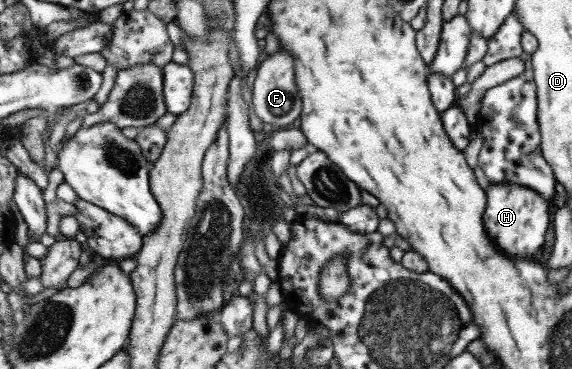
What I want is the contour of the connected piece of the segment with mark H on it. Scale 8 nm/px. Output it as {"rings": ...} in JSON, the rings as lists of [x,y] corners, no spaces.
{"rings":[[[491,183],[487,187],[486,195],[485,229],[490,241],[500,251],[503,250],[503,254],[532,258],[543,244],[545,230],[549,226],[548,201],[539,193],[513,183],[505,185]]]}

